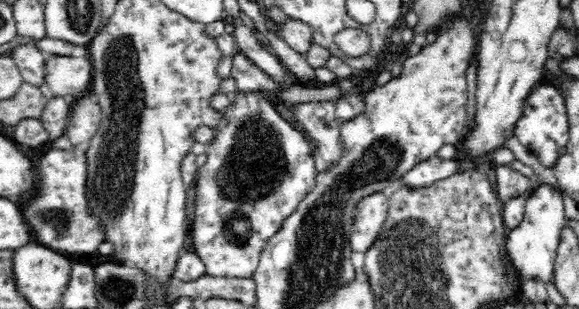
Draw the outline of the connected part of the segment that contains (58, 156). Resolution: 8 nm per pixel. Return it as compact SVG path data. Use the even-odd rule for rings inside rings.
M81 146L71 151L51 148L36 166L41 180L37 195L33 194L31 199L22 203L23 216L33 228L33 241L47 244L47 247L67 257L96 253L99 245L107 240L105 222L99 218L99 215L95 215L93 208L89 207L87 163L87 150Z

